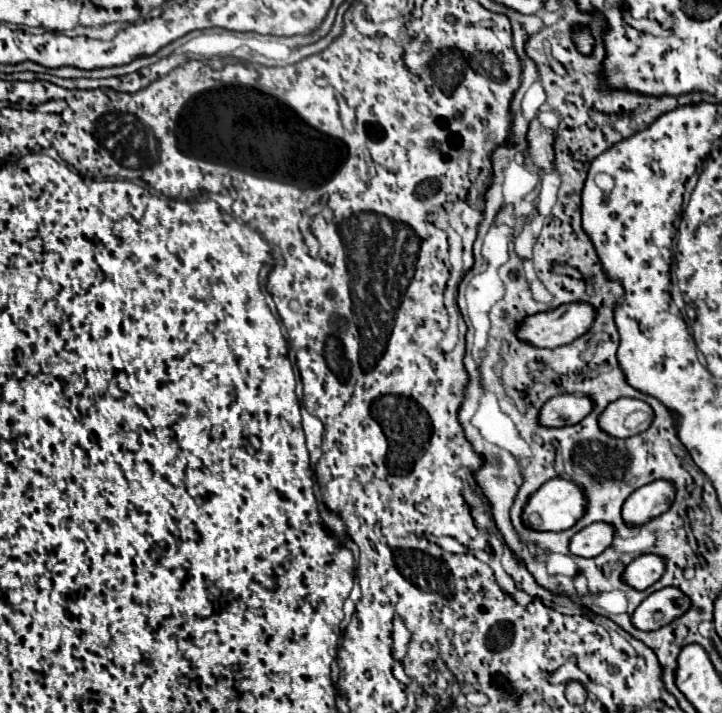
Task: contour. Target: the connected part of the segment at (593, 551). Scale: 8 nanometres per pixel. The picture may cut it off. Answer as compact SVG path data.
M596 522L590 524L586 528L582 528L580 532L576 532L570 538L570 554L574 556L582 556L582 558L594 558L598 554L602 554L610 542L614 540L614 528L610 524L604 522Z

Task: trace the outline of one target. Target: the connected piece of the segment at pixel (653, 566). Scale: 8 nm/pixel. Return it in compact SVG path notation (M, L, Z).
M642 554L642 556L636 556L626 566L626 570L622 574L622 582L636 590L646 590L662 574L664 574L664 558L654 556L654 554Z

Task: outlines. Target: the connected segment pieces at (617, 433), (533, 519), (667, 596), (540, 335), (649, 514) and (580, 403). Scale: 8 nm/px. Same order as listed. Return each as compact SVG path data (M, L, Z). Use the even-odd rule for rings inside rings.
M620 398L616 402L610 402L606 410L600 414L600 430L604 430L612 438L628 438L644 432L650 426L652 418L654 418L652 408L646 402L634 398ZM628 414L640 416L640 420L632 424L630 430L626 426Z
M554 478L536 490L522 510L522 524L540 532L572 528L584 514L584 492L566 478Z
M662 588L650 594L632 614L632 624L638 630L658 630L690 608L690 600L678 588Z
M562 304L554 310L526 316L518 324L516 336L536 348L558 348L586 334L594 316L596 312L590 304Z
M656 480L630 494L624 502L624 524L644 526L652 518L664 514L674 502L674 486L668 480Z
M558 394L542 406L538 422L548 428L578 424L590 410L592 410L590 398L574 394Z

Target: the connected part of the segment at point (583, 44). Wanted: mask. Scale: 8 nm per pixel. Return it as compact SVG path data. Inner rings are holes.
M582 28L580 32L574 34L574 42L576 42L576 48L582 52L582 54L590 54L592 52L592 36L590 36L590 30L588 28Z

